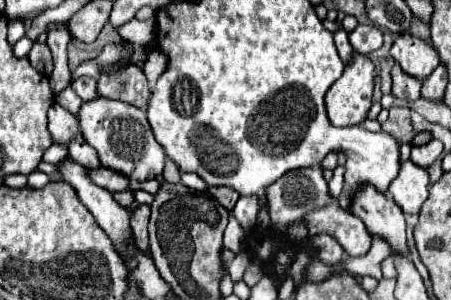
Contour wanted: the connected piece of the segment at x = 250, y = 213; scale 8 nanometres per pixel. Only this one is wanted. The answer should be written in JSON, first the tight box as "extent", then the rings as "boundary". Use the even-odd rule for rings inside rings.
{"extent":[233,196,257,228],"boundary":[[[241,196],[233,208],[233,216],[241,224],[241,228],[253,228],[257,224],[257,196]]]}

